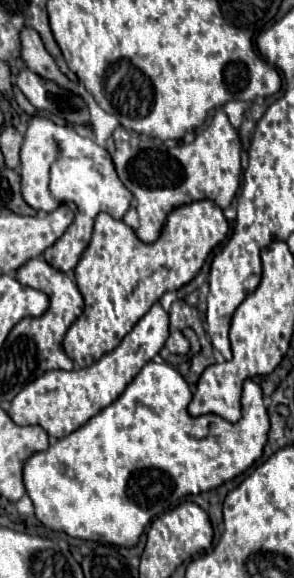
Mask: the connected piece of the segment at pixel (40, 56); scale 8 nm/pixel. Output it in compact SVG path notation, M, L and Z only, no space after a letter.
M23 28L19 38L21 38L21 60L25 62L25 66L29 70L39 74L41 78L55 80L61 88L75 90L75 84L69 82L69 78L65 74L61 74L55 60L49 56L49 52L45 50L39 34L33 28Z

